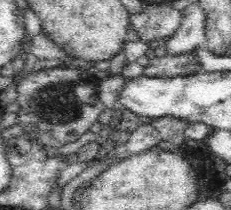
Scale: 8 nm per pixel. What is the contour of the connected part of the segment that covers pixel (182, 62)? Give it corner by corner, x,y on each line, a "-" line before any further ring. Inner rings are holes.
189,52
183,55
166,55
163,58
150,60
150,65
147,66
143,75
149,77
155,76
187,76
197,74
202,70
199,61
196,59
196,53

